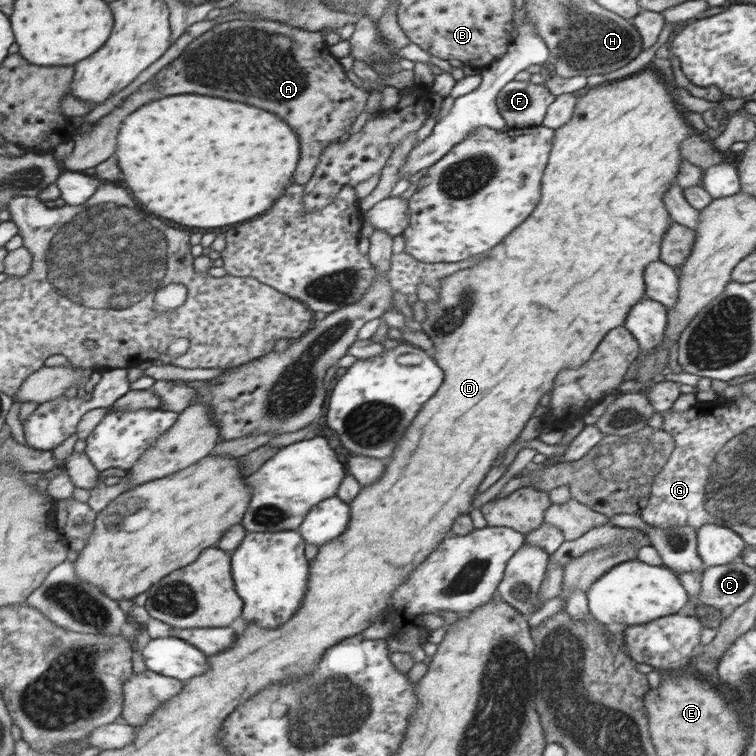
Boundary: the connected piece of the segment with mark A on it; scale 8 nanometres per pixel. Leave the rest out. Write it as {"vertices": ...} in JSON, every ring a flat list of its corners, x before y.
{"vertices":[[267,19,226,21,216,24,196,38,179,58,155,74,156,92,161,92,161,98,175,94,211,94,217,98,247,102,251,106,271,110,271,114,279,114,279,118,287,118,287,122,295,126,299,142,303,142,303,162,299,162,299,170,295,170,293,184,304,185,313,176,323,150,335,144,335,140,345,132,345,128,356,120,357,114,363,112,363,104,369,93,363,92,361,87,353,86,345,78,341,66,333,56,327,56,325,50,317,52,315,48,327,48,320,32,301,30,281,21]]}

